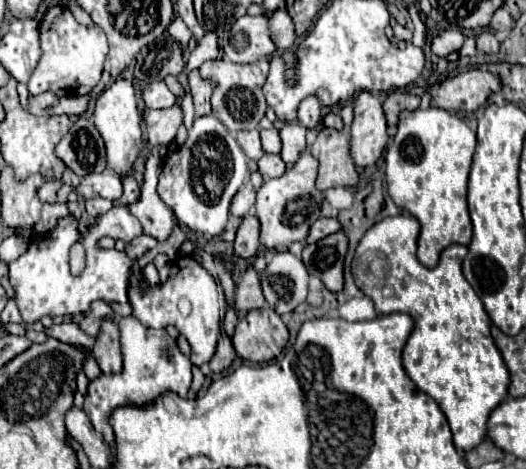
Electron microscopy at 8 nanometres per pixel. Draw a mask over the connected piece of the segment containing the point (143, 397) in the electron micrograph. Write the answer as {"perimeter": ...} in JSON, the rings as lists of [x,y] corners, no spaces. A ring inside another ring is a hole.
{"perimeter":[[[119,317],[121,331],[121,351],[123,351],[123,371],[121,375],[101,375],[89,383],[85,395],[85,413],[89,415],[93,429],[101,433],[109,449],[115,449],[115,435],[109,423],[111,413],[123,405],[149,405],[165,391],[173,391],[179,397],[187,397],[191,385],[191,361],[179,351],[177,341],[165,329],[149,329],[141,325],[135,317]]]}

